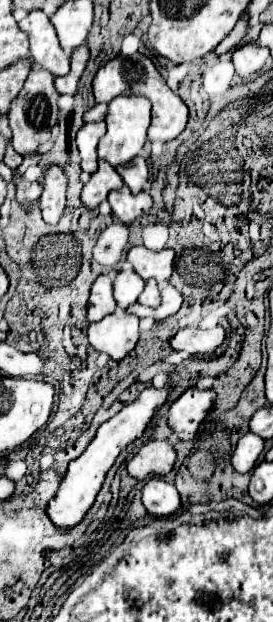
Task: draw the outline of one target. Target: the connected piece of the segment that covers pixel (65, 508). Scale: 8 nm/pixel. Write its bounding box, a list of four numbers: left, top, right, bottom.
[48,385,174,529]

